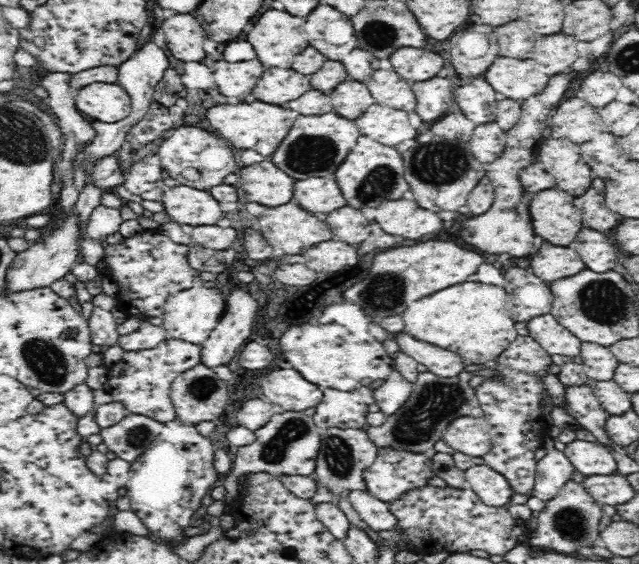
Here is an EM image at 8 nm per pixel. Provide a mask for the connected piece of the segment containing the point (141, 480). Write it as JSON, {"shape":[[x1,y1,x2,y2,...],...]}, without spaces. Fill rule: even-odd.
{"shape":[[178,424,176,428,165,429,156,435,148,449,136,461,131,462,130,474,124,485,130,500,131,511,136,514,150,531,164,540,182,540,185,536,182,527,194,525,196,510,202,499,221,481,221,476,214,470,214,452,216,447,208,436,202,436,194,425]]}

